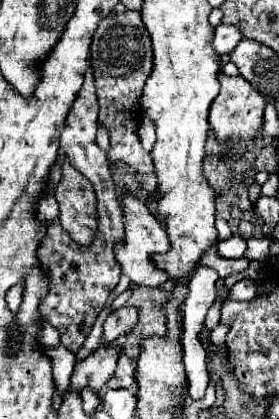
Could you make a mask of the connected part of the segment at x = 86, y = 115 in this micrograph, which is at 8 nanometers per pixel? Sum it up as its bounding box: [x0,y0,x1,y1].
[39,68,123,352]

